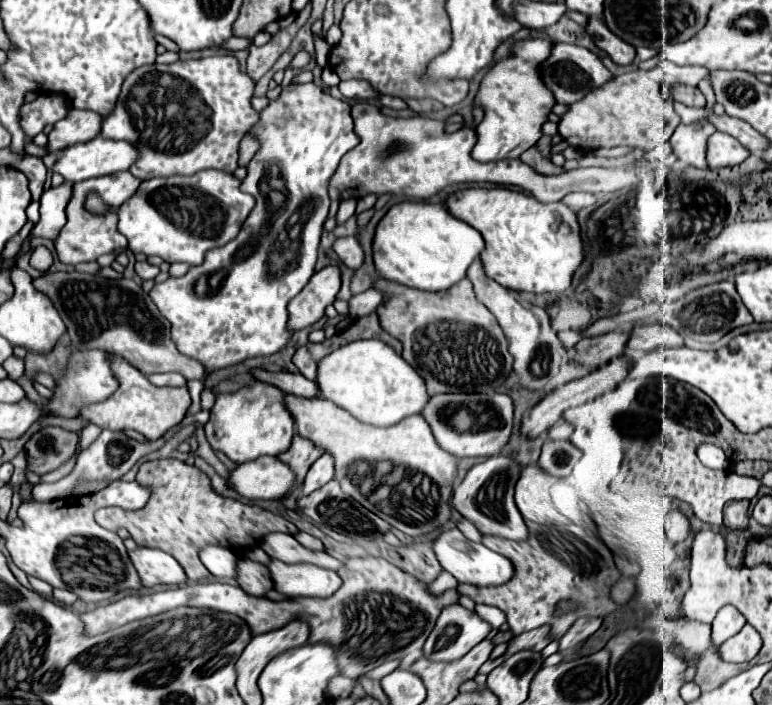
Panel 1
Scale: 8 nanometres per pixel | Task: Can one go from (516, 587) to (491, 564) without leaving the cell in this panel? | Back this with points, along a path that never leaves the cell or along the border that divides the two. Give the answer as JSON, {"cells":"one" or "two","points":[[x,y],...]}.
{"cells":"two","points":[[486,586],[501,585],[509,582],[511,578],[514,578],[516,568],[513,561],[509,560],[507,556],[485,546]]}

